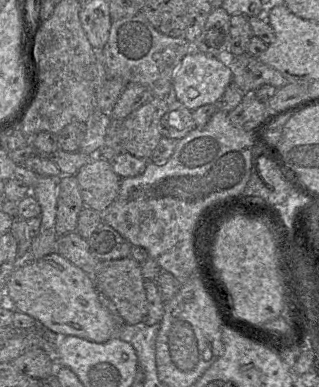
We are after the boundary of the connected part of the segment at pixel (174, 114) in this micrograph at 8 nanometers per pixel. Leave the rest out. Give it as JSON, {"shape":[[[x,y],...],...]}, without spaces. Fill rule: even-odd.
{"shape":[[[169,99],[167,110],[160,120],[162,137],[180,140],[194,128],[192,111],[177,99]]]}

